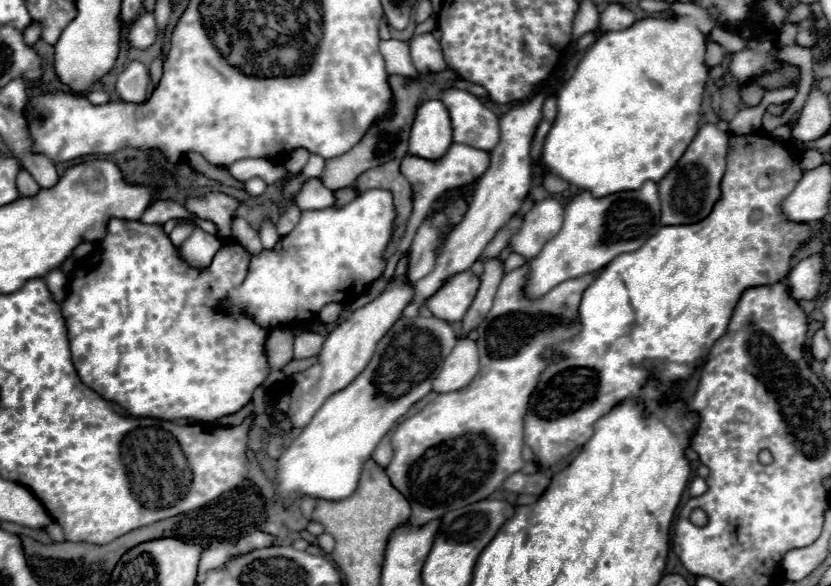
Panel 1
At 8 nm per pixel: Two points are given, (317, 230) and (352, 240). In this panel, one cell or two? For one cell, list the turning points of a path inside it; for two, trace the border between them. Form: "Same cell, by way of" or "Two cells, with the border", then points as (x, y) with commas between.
Same cell, by way of (335, 239)

